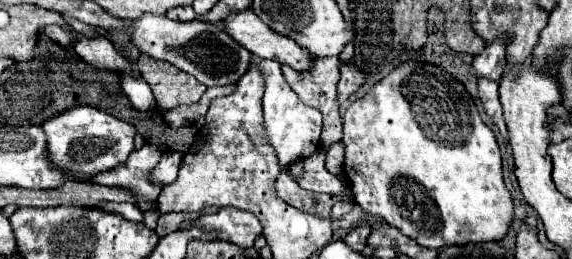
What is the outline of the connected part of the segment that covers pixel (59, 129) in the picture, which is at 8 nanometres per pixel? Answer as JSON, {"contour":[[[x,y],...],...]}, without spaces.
{"contour":[[[77,104],[51,116],[41,124],[41,128],[47,138],[49,162],[63,174],[71,174],[77,180],[91,180],[101,172],[113,170],[125,164],[129,154],[133,152],[135,128],[99,108],[85,104]]]}

